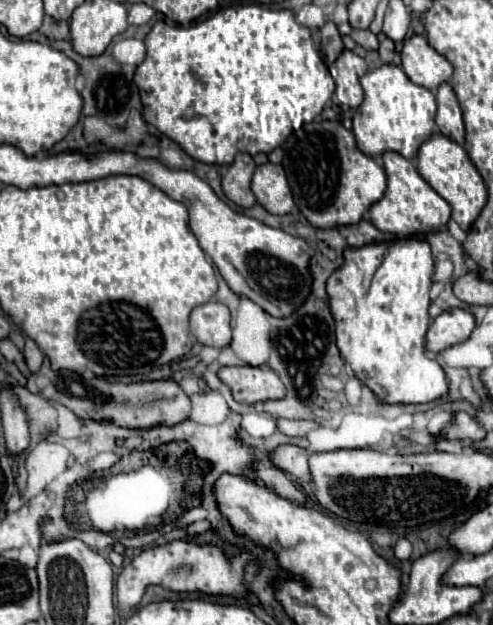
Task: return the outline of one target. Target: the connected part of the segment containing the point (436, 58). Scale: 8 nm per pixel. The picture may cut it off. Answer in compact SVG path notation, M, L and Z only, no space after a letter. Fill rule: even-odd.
M414 35L404 43L402 69L412 83L422 85L430 91L452 77L452 65L444 55L428 45L424 35Z

